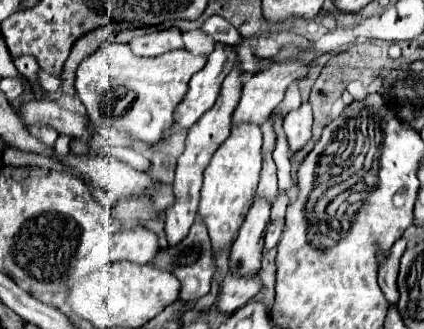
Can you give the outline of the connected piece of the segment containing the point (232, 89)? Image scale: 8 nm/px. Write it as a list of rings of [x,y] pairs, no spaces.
[[[236,64],[234,70],[226,76],[224,84],[222,84],[222,92],[216,100],[216,104],[188,130],[188,138],[186,138],[186,150],[184,154],[178,158],[178,164],[176,164],[176,170],[174,170],[174,182],[172,182],[172,188],[174,188],[174,204],[166,210],[166,216],[164,216],[164,224],[166,224],[166,238],[168,238],[168,244],[178,244],[190,230],[194,218],[196,218],[196,208],[198,208],[198,202],[200,202],[200,186],[202,186],[202,172],[206,168],[206,164],[210,162],[212,154],[216,152],[216,148],[228,138],[230,134],[230,116],[234,112],[234,106],[238,104],[238,96],[240,96],[240,90],[242,90],[242,84],[240,84],[240,66]]]

